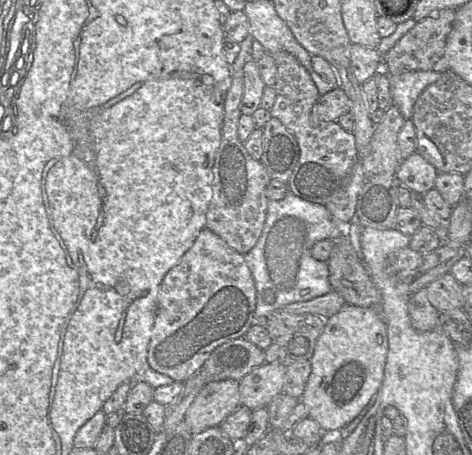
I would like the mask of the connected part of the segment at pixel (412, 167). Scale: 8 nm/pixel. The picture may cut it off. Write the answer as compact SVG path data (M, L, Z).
M418 152L401 160L396 171L399 184L417 194L425 194L435 188L435 180L439 172Z

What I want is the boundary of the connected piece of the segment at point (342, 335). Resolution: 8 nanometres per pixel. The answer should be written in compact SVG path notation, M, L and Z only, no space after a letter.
M346 303L326 320L310 360L312 370L302 401L324 432L340 431L375 396L384 377L388 353L387 327L375 309Z

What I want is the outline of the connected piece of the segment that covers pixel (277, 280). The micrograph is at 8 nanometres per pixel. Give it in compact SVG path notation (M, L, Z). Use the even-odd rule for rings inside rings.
M291 192L282 200L269 200L261 236L256 245L244 255L255 282L255 318L267 317L273 311L291 303L308 301L331 292L328 261L314 259L311 249L323 239L336 241L342 236L348 236L362 260L362 228L357 222L339 226L325 205L309 202ZM266 290L274 292L273 303L267 304L264 301Z

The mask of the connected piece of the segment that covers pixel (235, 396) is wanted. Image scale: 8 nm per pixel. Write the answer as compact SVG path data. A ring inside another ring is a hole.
M212 381L197 394L185 414L184 422L192 434L197 434L211 427L220 427L241 405L239 381Z

